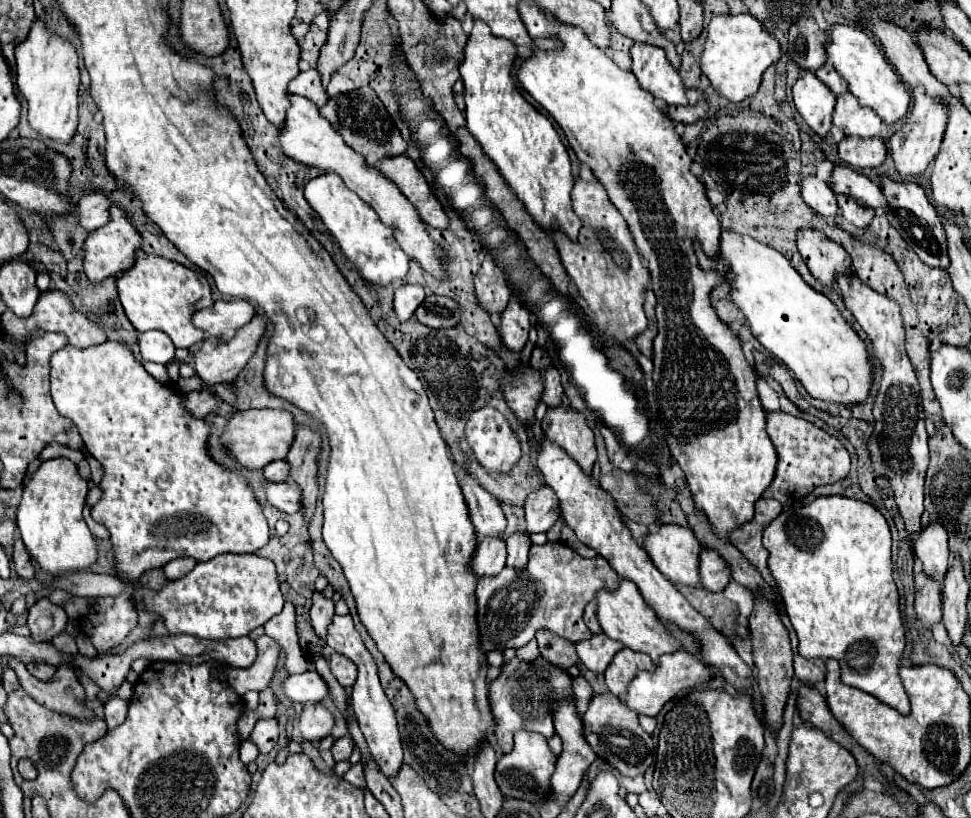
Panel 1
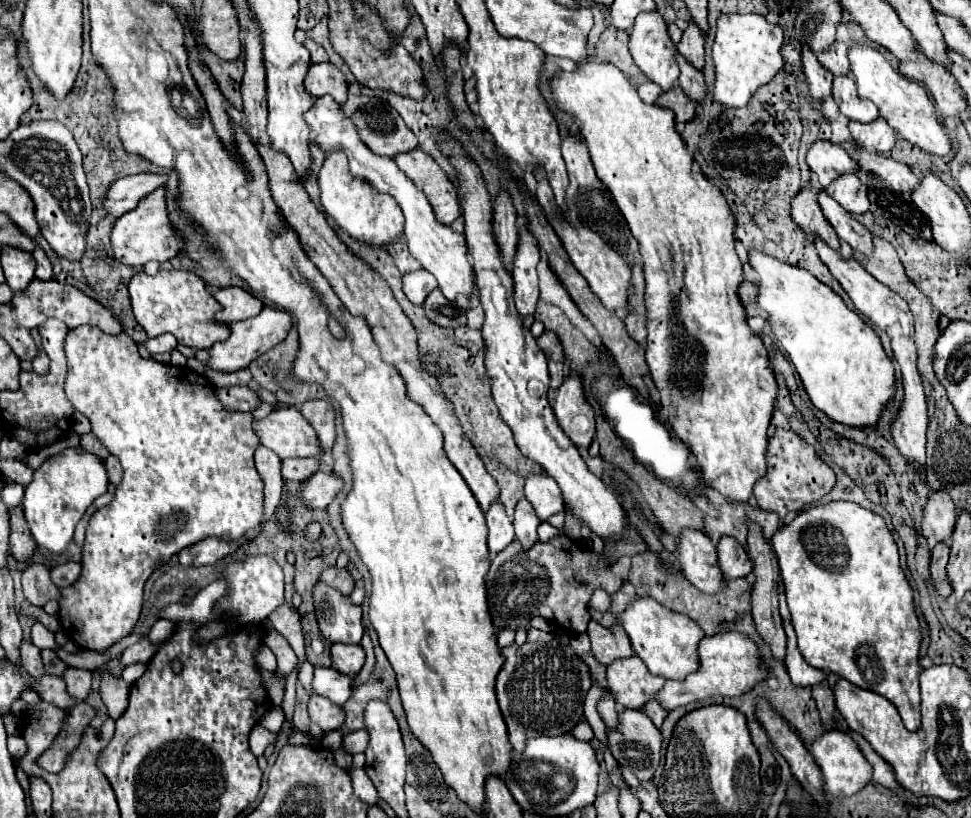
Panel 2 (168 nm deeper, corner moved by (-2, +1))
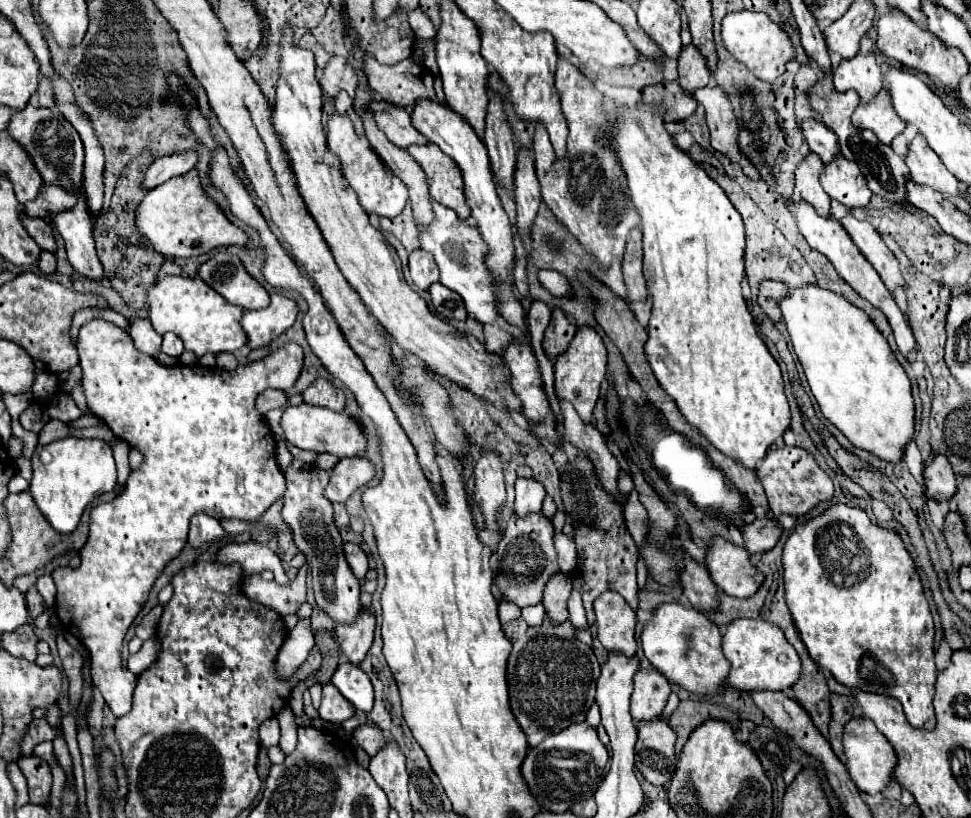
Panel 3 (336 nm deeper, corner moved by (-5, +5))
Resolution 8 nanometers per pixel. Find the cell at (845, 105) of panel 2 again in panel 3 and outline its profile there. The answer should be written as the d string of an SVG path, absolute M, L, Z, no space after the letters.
M873 52L841 60L839 66L833 70L833 76L835 76L835 90L847 92L853 88L859 92L861 102L871 100L883 88L881 60Z

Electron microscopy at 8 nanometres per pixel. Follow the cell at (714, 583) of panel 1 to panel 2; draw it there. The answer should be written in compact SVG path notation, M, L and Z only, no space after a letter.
M722 536L716 546L716 552L718 552L718 566L724 574L724 580L742 578L752 572L752 562L746 550L734 538Z

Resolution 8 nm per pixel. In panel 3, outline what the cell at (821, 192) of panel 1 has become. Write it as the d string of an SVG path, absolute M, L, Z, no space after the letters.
M847 214L841 224L847 230L847 234L851 236L851 240L857 244L861 254L877 270L877 274L885 282L887 290L893 292L895 288L905 288L905 280L901 276L899 262L893 256L893 252L885 246L881 236L875 232L875 228L869 222L855 220L851 214Z

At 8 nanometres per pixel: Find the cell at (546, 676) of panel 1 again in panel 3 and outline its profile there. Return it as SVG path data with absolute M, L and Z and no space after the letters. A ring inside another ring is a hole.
M545 616L539 626L527 626L523 618L511 620L505 626L505 634L513 642L507 666L511 710L525 730L529 746L539 746L545 736L551 736L569 724L583 722L587 710L595 702L595 684L601 666L591 646L583 644L575 632L577 630L569 620L555 628L555 622L549 616ZM567 664L573 664L573 670L567 670Z

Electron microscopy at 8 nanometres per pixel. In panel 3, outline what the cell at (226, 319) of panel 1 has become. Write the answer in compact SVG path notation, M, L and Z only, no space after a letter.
M215 252L213 258L209 258L205 264L199 266L199 278L209 284L213 290L217 290L227 302L231 304L239 304L245 310L259 310L259 308L267 308L269 304L269 294L267 290L247 274L241 258L233 252Z

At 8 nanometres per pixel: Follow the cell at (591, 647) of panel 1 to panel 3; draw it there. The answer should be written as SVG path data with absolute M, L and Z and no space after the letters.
M603 592L595 602L595 616L599 626L599 642L607 650L621 650L627 656L635 656L635 612L617 592Z

